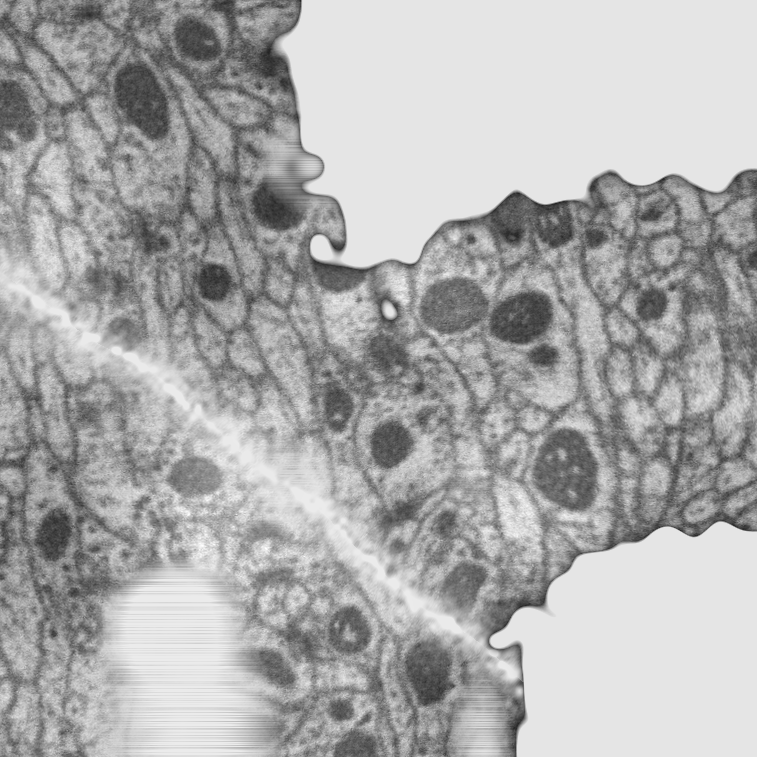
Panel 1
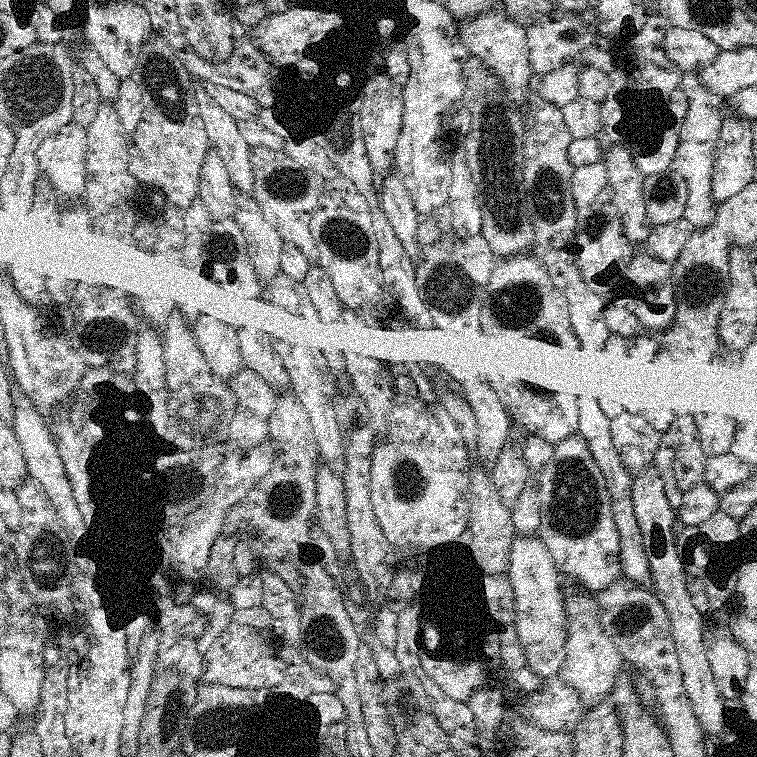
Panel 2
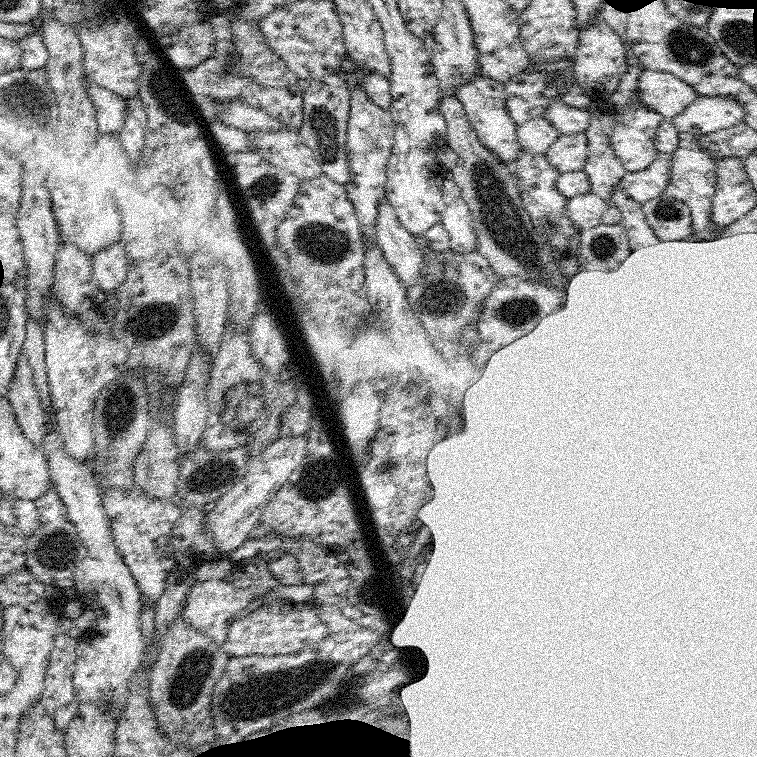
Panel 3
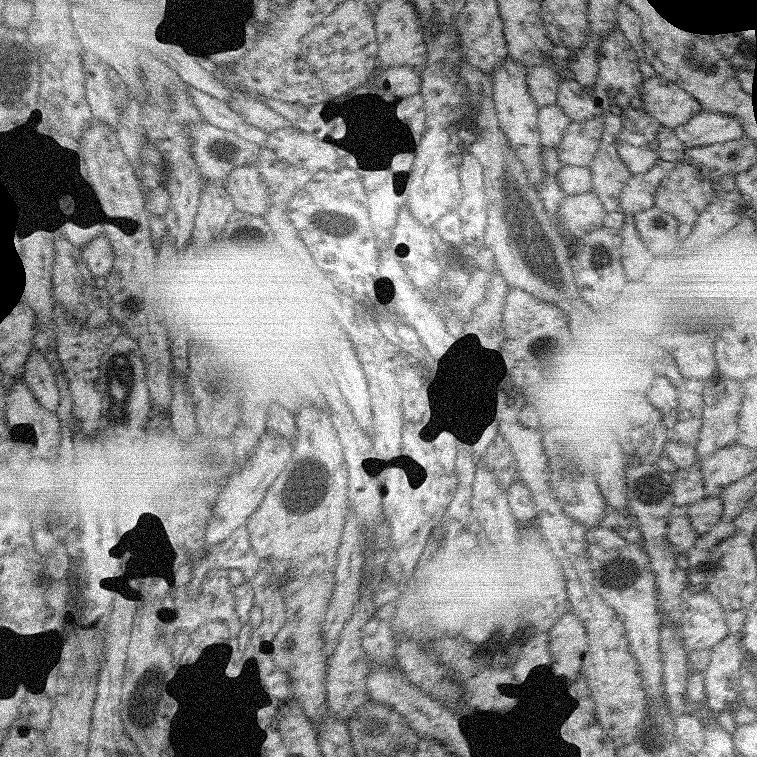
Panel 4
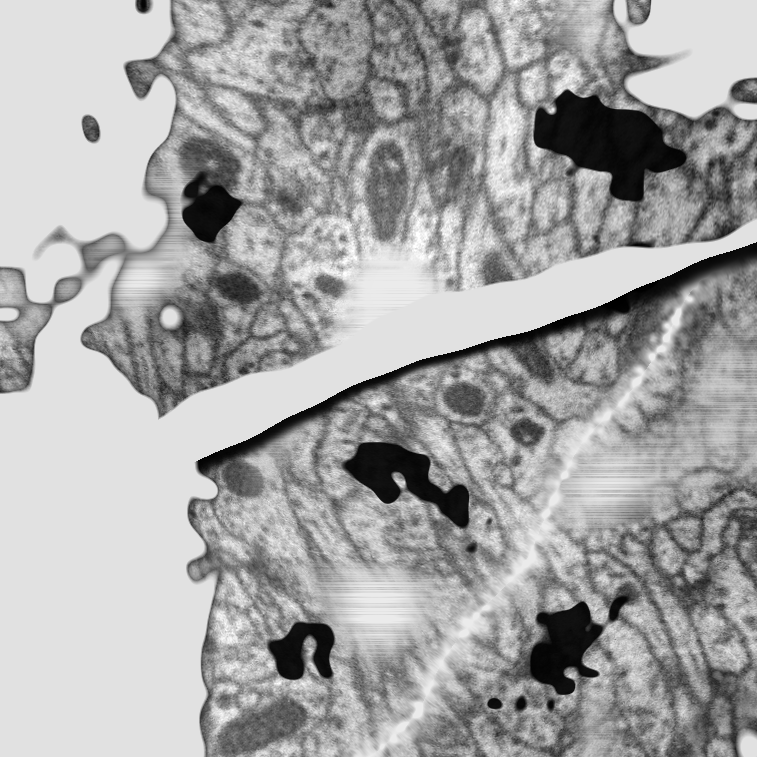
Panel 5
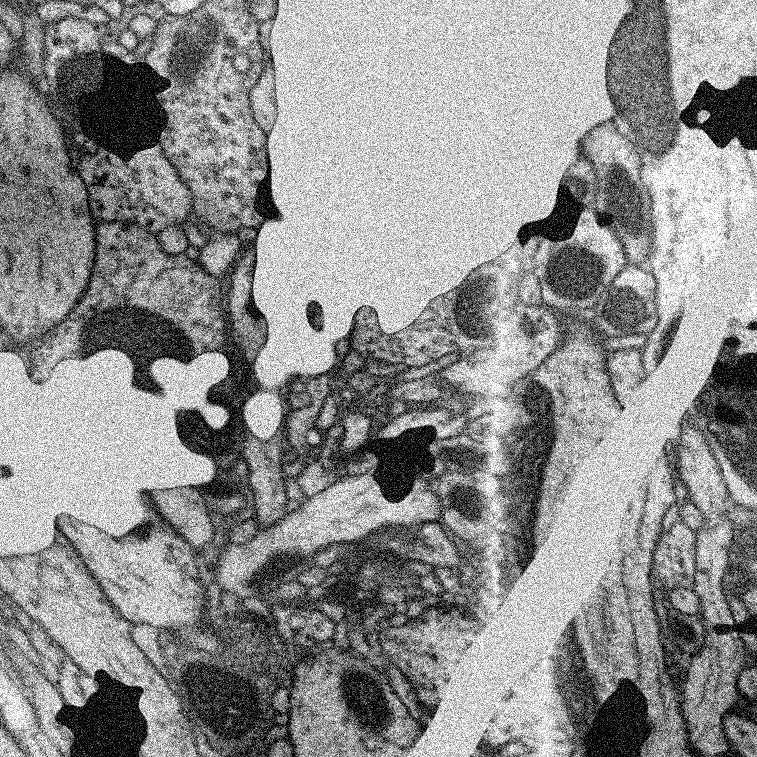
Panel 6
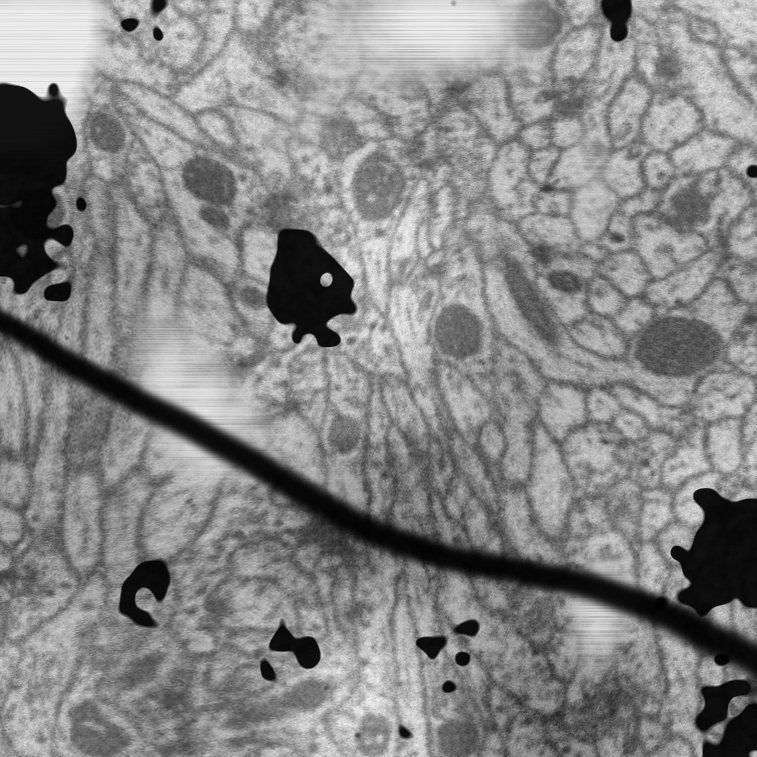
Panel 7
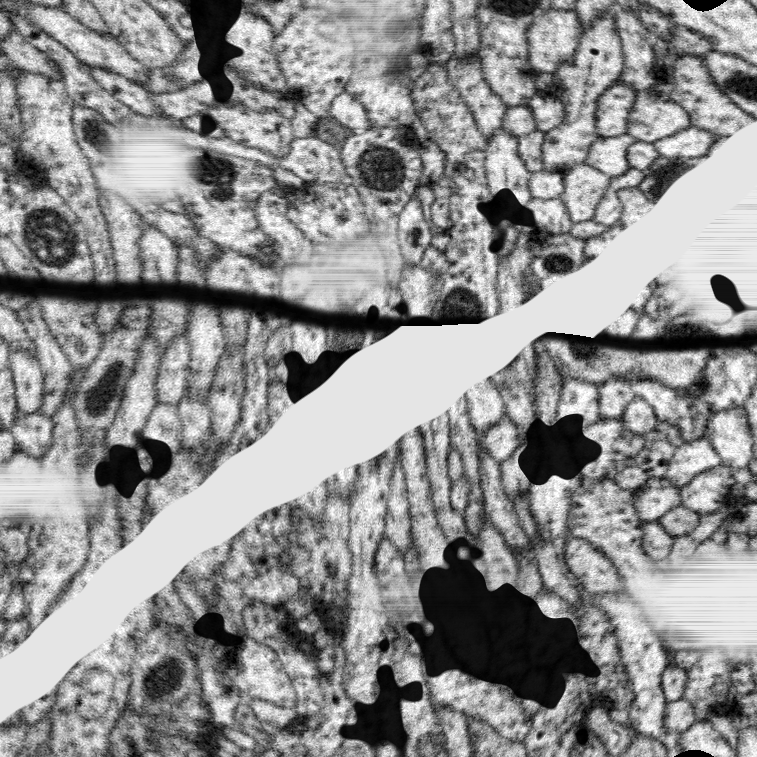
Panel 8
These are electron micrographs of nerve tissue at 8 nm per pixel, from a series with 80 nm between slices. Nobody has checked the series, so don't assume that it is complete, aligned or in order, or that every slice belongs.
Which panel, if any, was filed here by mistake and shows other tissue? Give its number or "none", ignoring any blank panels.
6

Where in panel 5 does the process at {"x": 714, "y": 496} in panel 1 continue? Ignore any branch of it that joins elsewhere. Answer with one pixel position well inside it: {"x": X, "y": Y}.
{"x": 665, "y": 507}

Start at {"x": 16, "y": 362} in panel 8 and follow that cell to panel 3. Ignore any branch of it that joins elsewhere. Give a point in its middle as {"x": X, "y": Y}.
{"x": 21, "y": 391}

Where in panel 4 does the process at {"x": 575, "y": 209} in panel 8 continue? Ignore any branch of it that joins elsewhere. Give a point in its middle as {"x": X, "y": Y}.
{"x": 609, "y": 173}

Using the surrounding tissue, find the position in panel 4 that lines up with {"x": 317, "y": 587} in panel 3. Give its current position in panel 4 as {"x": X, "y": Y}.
{"x": 251, "y": 623}

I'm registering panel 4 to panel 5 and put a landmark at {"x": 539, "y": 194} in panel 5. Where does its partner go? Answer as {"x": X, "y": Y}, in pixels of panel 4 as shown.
{"x": 558, "y": 171}

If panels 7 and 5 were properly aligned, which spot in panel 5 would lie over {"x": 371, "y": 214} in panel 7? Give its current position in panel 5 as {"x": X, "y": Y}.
{"x": 376, "y": 238}

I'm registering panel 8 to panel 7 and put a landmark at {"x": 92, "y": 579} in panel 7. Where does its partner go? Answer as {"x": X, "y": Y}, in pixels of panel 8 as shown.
{"x": 102, "y": 534}

